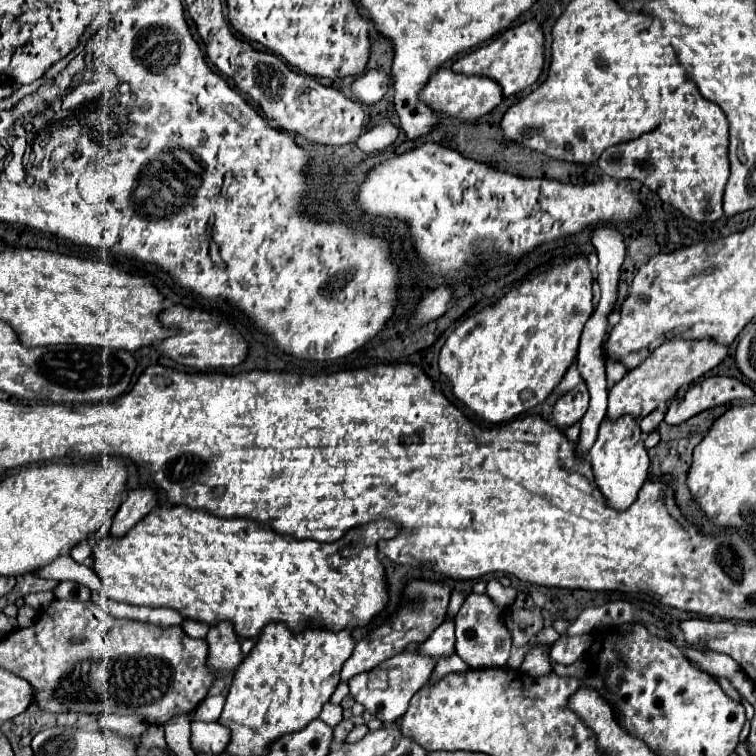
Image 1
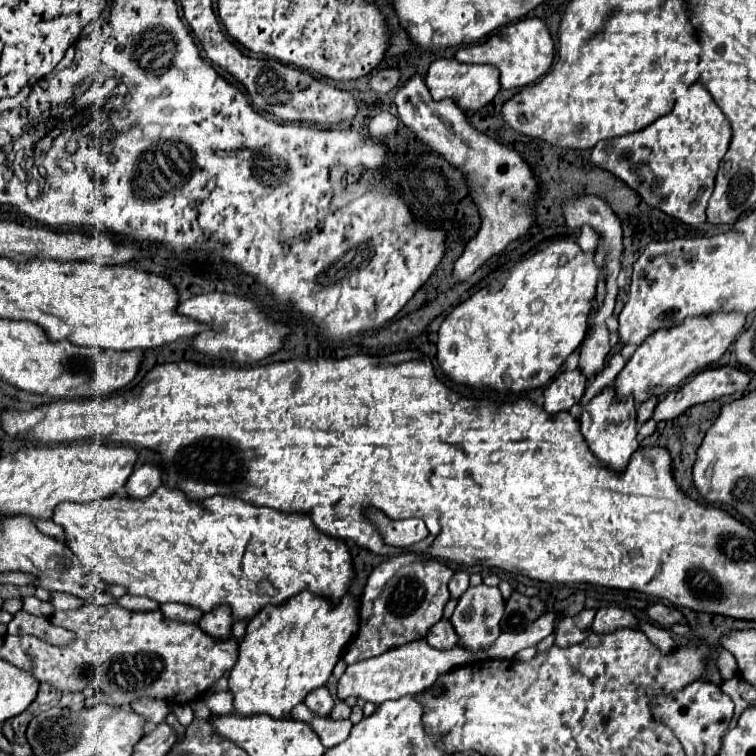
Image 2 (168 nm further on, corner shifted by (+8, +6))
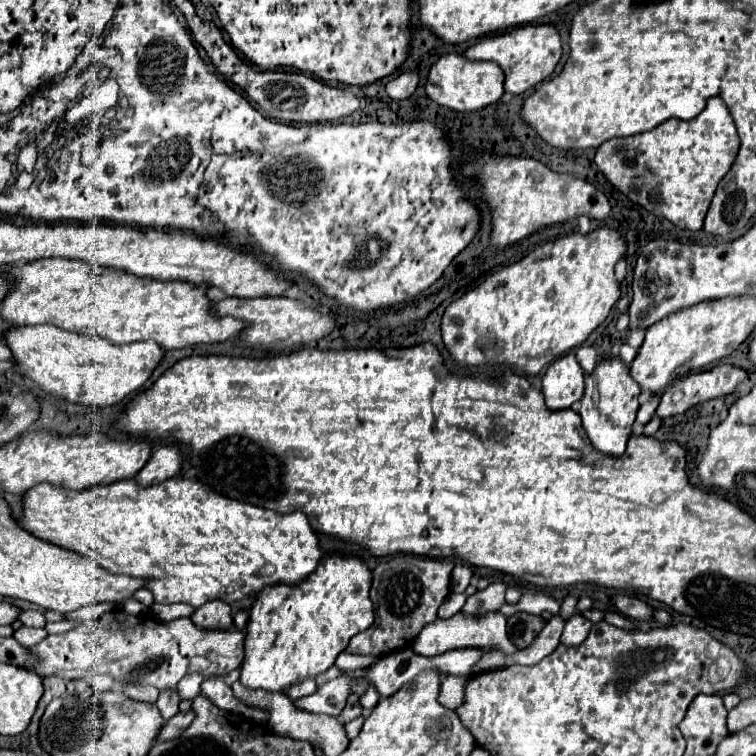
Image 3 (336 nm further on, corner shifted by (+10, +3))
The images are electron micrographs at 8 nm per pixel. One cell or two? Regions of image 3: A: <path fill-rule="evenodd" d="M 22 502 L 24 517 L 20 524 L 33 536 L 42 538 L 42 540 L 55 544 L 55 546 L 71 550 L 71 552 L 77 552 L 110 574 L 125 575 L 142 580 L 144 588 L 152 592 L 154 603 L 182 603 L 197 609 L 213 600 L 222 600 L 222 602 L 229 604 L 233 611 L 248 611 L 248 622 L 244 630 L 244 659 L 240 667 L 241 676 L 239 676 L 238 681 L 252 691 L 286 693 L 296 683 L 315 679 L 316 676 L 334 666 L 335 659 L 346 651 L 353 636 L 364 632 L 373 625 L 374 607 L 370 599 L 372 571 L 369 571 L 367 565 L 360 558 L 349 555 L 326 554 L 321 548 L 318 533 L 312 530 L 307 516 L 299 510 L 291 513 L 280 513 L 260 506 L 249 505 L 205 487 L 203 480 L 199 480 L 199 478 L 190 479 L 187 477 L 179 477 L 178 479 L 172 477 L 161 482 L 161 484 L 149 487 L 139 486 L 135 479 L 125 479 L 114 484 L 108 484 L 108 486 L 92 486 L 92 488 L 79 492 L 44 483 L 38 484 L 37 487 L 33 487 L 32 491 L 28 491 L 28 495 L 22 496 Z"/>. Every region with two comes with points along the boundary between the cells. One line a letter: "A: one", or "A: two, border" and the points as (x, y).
A: two, border (326, 554), (316, 568), (299, 584), (274, 583), (267, 586), (254, 599), (249, 611)

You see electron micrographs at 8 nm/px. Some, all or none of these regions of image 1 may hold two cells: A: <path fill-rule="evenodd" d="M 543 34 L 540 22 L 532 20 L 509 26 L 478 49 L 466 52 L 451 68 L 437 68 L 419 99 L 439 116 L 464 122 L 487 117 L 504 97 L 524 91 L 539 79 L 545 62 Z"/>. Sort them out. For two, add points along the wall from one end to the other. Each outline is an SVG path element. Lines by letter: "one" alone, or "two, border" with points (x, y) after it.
A: two, border (450, 68), (455, 72), (463, 74), (488, 76), (498, 84), (504, 96)

